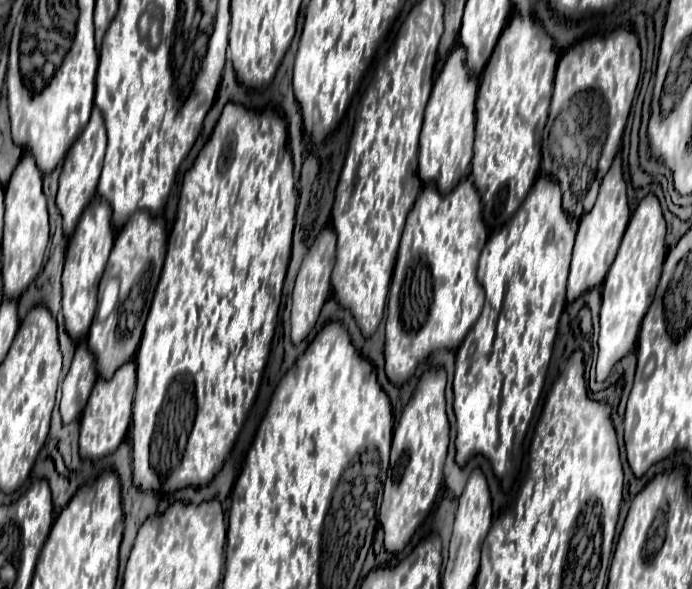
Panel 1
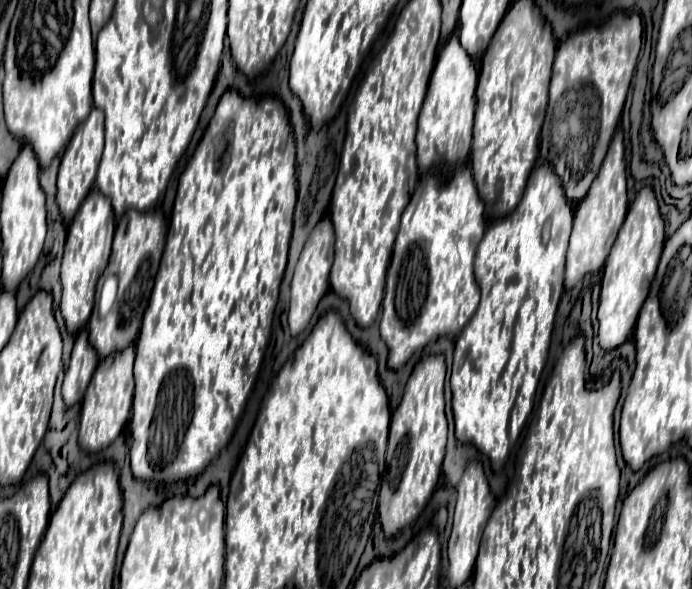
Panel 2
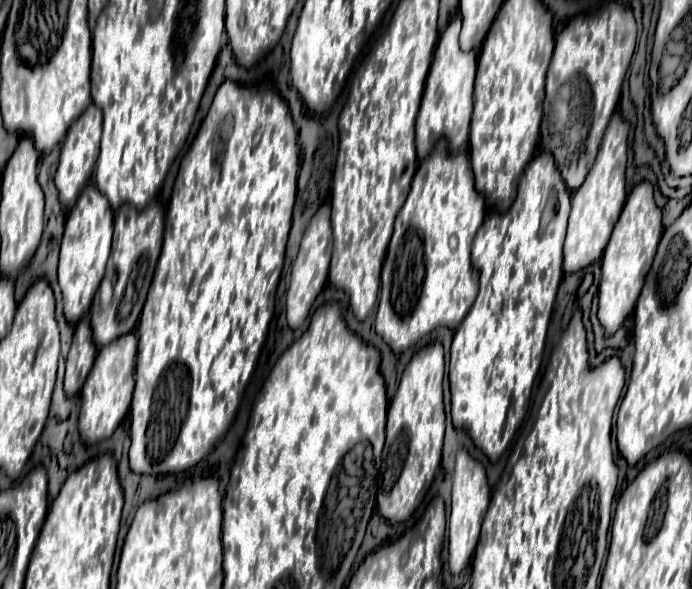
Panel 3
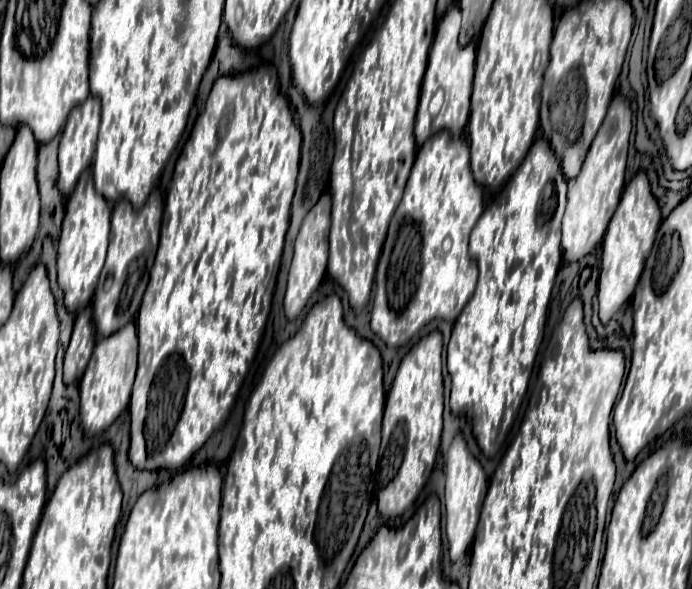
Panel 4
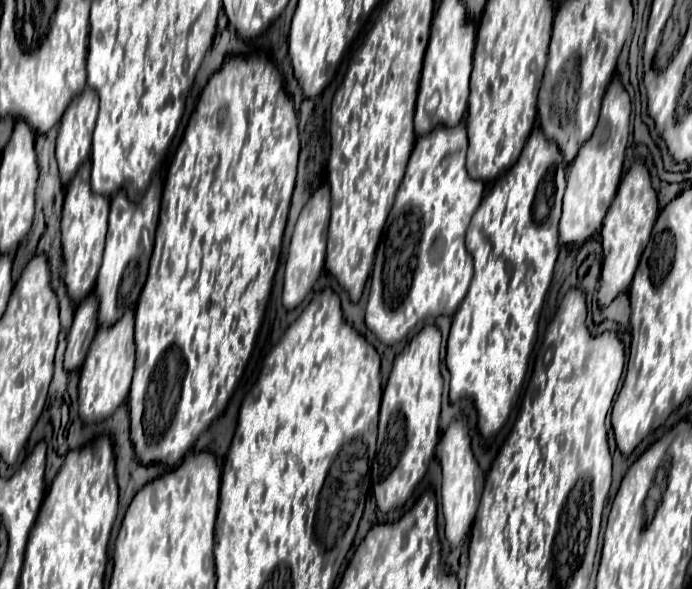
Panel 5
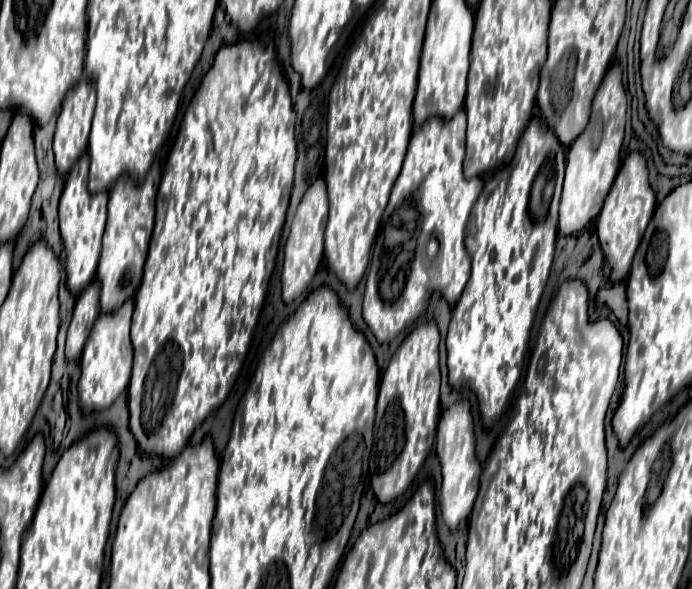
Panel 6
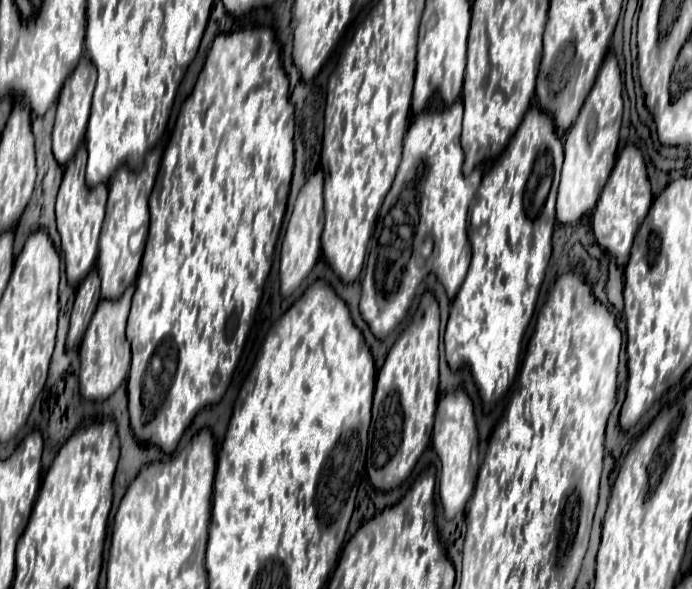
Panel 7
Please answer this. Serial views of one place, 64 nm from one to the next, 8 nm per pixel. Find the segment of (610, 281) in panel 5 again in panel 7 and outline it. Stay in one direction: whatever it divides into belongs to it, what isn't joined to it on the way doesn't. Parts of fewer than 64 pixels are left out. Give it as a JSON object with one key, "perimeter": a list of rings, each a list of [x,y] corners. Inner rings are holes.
{"perimeter":[[[626,146],[618,154],[618,160],[616,160],[616,166],[610,174],[610,180],[606,182],[602,196],[596,204],[596,210],[592,214],[592,230],[596,234],[598,244],[616,258],[616,264],[620,268],[624,268],[628,258],[630,258],[634,236],[636,236],[640,224],[644,222],[644,216],[648,214],[652,200],[654,200],[654,196],[650,190],[648,176],[646,176],[644,158],[636,146]]]}

